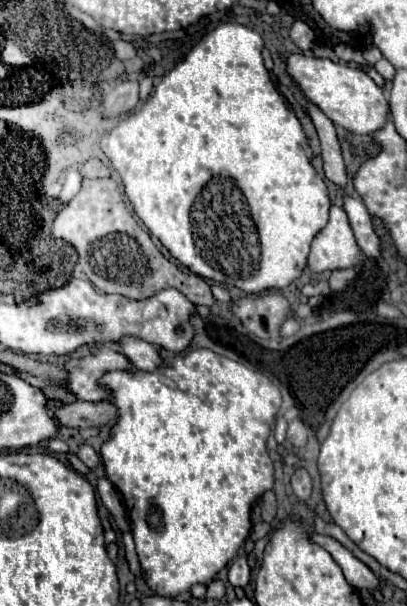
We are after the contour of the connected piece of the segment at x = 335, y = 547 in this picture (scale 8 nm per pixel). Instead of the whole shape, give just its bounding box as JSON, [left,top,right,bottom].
[311,533,381,589]

